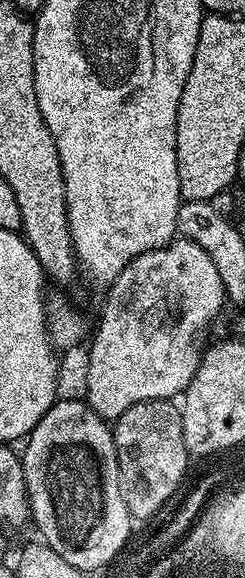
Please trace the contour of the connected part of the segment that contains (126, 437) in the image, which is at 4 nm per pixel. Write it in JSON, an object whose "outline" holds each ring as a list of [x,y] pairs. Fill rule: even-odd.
{"outline":[[[170,399],[141,401],[114,420],[113,434],[117,449],[121,497],[136,520],[158,516],[166,502],[176,498],[175,490],[187,471],[189,456],[183,441],[183,416]]]}

